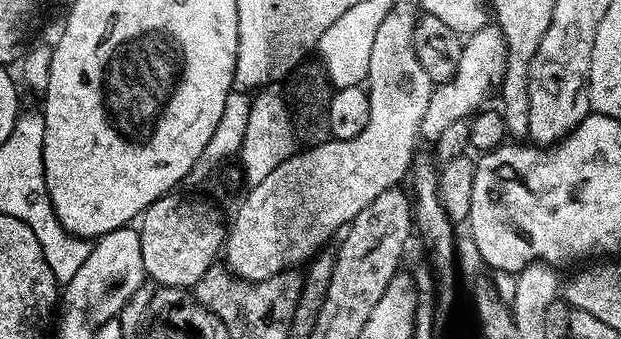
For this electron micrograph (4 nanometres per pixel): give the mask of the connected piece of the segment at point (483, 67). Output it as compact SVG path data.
M489 23L474 34L467 36L463 42L456 75L448 84L435 86L429 97L428 108L424 111L424 119L421 120L421 138L424 141L426 139L428 143L433 143L447 126L455 121L473 116L484 105L482 103L490 91L501 86L505 73L506 57L505 39L496 24Z

